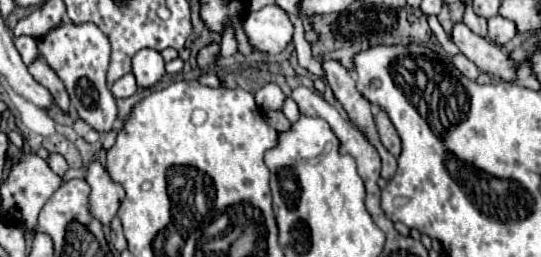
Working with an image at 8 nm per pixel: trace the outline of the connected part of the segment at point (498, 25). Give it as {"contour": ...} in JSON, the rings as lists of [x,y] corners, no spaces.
{"contour":[[[494,16],[488,20],[488,38],[498,44],[504,46],[506,42],[510,42],[516,36],[516,26],[512,20],[502,18],[502,16]]]}

